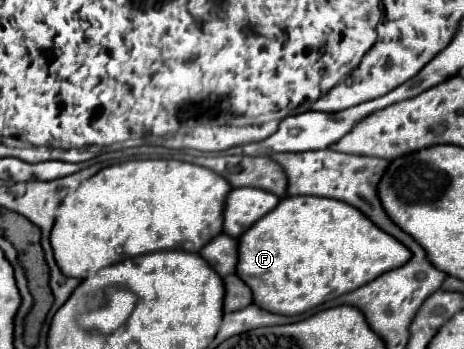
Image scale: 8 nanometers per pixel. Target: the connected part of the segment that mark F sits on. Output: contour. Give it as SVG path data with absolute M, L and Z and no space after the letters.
M282 198L280 206L240 236L238 276L254 292L254 304L274 314L298 316L352 292L380 274L404 266L412 252L368 222L360 210L332 198Z

